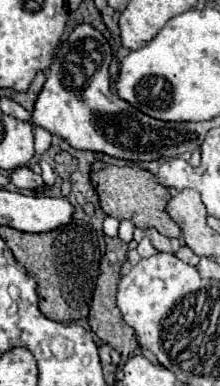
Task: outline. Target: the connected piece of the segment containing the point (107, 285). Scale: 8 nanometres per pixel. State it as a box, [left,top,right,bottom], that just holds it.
[87,262,139,358]

